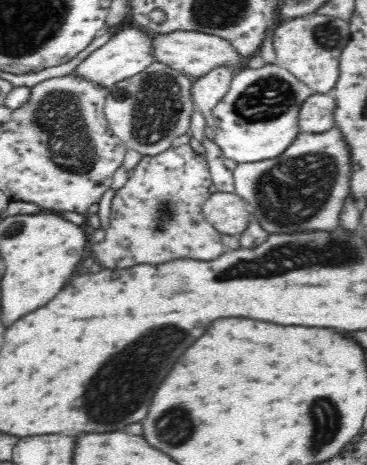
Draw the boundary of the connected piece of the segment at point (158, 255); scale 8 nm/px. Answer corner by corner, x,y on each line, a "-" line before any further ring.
182,144
181,146
173,145
170,149
153,156
144,156
134,172
129,174
128,181
120,190
115,192
112,200
111,215
110,215
110,228
105,231
105,239
99,243
92,243
92,249
98,257
98,261
108,267
108,269
128,269
140,263
150,263
150,265
158,265
158,263
168,263
174,259
198,259
198,261
212,261
220,254
228,251
228,248
222,243
222,234
216,231
216,228
206,221
203,214
204,202
213,194
210,192
213,181
209,170
209,163
205,155
200,155
190,144

